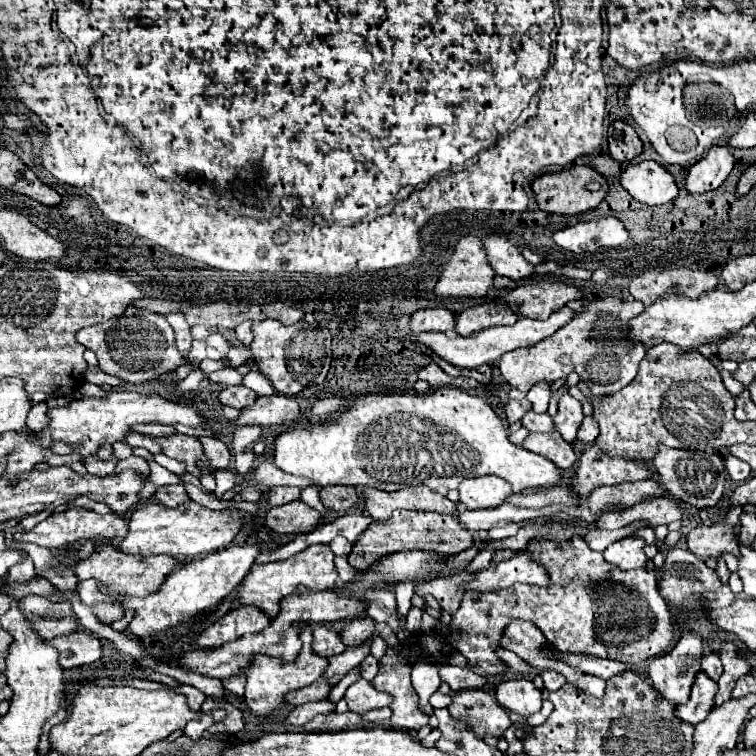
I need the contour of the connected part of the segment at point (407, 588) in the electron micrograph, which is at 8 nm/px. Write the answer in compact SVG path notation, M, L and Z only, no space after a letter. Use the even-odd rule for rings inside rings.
M406 582L406 584L398 584L394 588L396 594L396 604L398 604L398 624L402 624L406 620L406 614L410 610L410 598L414 596L414 584Z

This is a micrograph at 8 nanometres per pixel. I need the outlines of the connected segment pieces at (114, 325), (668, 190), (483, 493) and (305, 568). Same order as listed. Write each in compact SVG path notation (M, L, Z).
M128 308L122 316L94 324L88 328L82 328L82 332L76 334L76 340L84 346L96 352L98 366L112 376L118 376L124 382L140 384L146 380L154 380L164 372L176 370L180 364L186 362L184 356L178 354L174 344L174 330L166 322L164 316L142 312L138 308Z
M658 162L628 164L622 172L620 184L632 194L634 200L648 206L662 206L678 198L674 176Z
M478 476L478 478L464 478L458 486L460 502L468 510L476 508L492 508L504 502L510 494L510 484L498 476Z
M312 544L306 550L290 556L288 560L278 560L270 564L254 564L244 582L238 586L236 604L252 604L262 608L270 618L280 612L280 600L298 590L298 586L306 586L310 590L326 590L336 586L336 566L334 566L334 552L330 544Z

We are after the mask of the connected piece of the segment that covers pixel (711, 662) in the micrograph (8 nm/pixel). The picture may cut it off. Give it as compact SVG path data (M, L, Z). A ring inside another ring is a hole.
M706 654L706 656L702 656L702 670L704 670L712 680L718 680L720 674L722 674L720 656L718 656L718 654Z

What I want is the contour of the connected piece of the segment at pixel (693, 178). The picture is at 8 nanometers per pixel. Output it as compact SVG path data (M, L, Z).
M712 146L710 152L688 168L688 192L708 192L718 188L734 168L734 154L728 146Z

